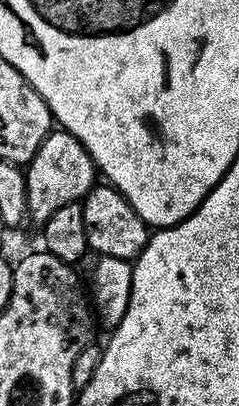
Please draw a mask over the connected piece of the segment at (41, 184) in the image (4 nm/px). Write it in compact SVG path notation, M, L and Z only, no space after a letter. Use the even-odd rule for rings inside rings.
M56 128L42 140L38 152L27 163L24 179L28 218L42 224L50 220L58 208L85 198L97 185L98 171L84 145L69 130Z

